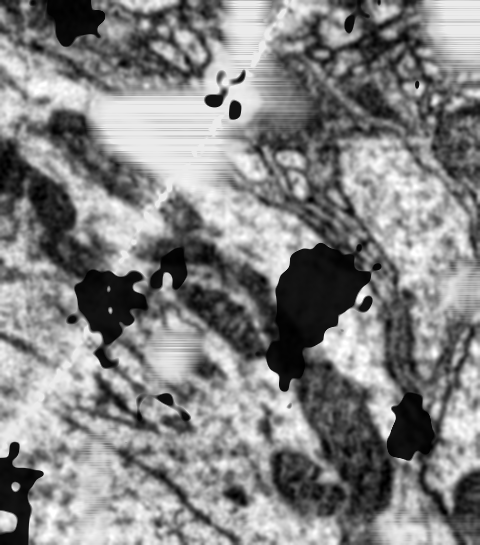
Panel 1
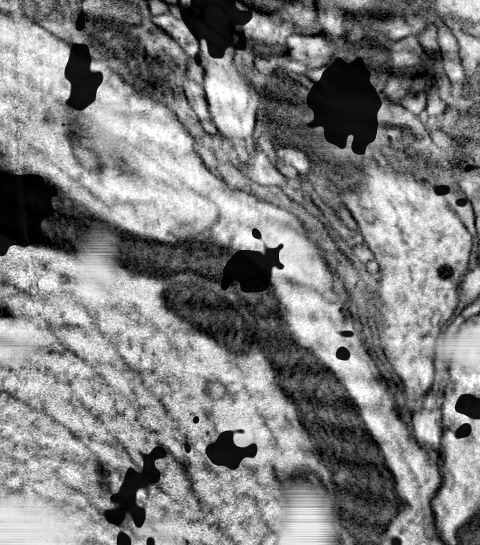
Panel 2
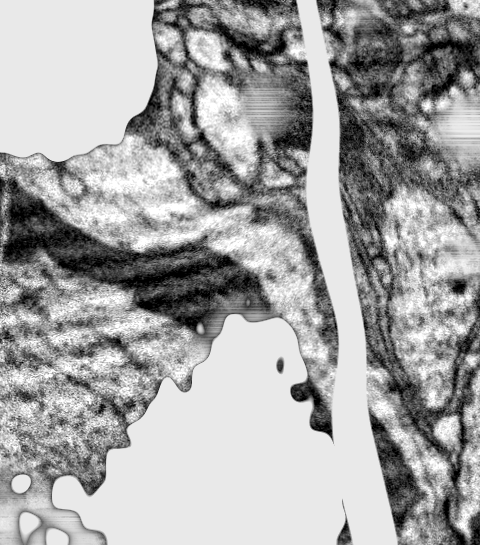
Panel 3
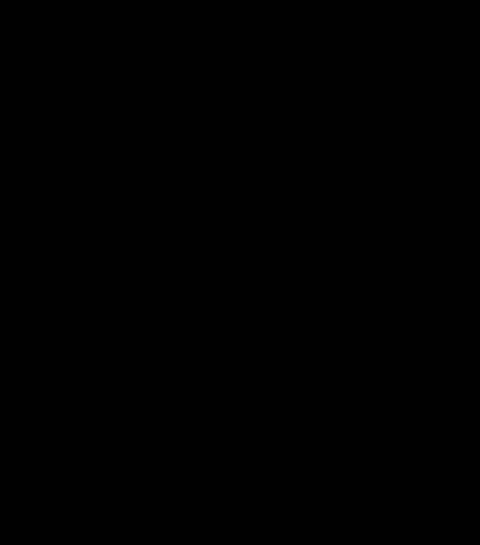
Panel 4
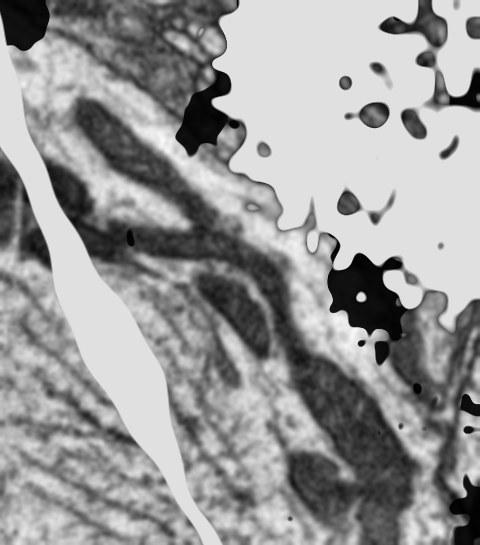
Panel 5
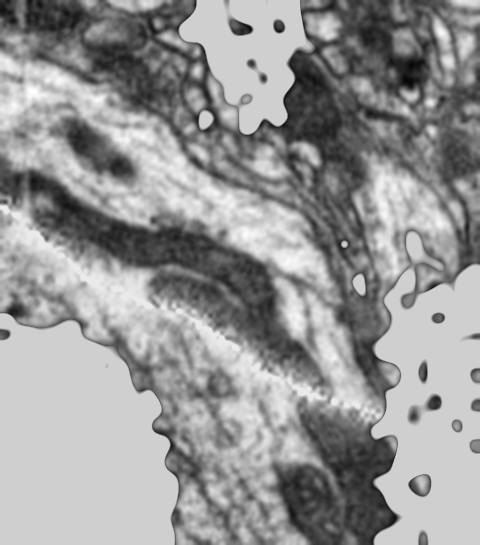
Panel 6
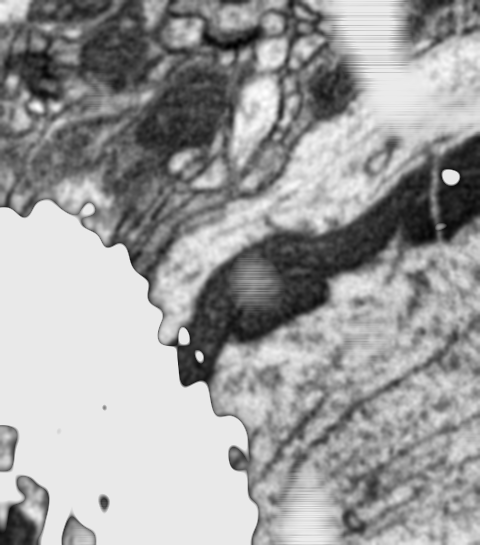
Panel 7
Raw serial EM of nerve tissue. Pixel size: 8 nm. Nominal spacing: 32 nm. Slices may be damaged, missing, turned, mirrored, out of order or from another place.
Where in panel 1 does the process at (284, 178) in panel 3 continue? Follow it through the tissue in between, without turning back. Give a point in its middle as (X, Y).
(241, 154)

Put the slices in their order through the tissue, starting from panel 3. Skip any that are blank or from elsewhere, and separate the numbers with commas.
3, 7, 2, 6, 5, 1

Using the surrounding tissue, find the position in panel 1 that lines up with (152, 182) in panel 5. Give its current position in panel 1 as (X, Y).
(136, 197)

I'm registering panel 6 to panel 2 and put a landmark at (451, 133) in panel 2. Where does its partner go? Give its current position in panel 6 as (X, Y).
(445, 126)

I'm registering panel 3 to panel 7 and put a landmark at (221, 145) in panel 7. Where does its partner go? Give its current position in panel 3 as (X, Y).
(263, 147)

